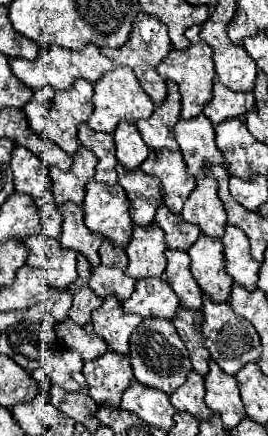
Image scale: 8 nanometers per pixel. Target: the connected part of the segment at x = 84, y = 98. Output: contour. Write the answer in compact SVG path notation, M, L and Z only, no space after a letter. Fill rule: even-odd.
M75 81L73 89L55 93L53 105L45 115L45 137L49 137L69 155L75 155L79 149L77 127L87 123L87 119L93 115L91 97L93 85L89 81Z

